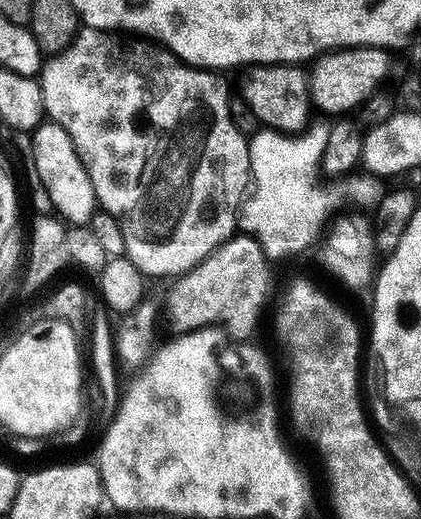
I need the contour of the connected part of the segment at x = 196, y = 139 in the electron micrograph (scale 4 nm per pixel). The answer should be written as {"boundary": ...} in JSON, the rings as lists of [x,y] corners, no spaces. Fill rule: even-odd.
{"boundary":[[[82,26],[73,38],[62,46],[60,51],[50,54],[44,60],[39,72],[45,115],[57,127],[61,126],[69,134],[69,139],[73,142],[74,149],[77,150],[74,151],[76,158],[81,160],[87,177],[95,189],[100,210],[115,217],[125,238],[125,243],[133,243],[133,247],[141,247],[141,251],[145,251],[145,247],[149,247],[149,251],[153,251],[153,244],[163,247],[166,241],[172,239],[174,234],[180,231],[192,232],[189,223],[193,223],[193,219],[197,219],[197,211],[201,211],[201,203],[205,203],[205,199],[209,199],[209,191],[213,191],[213,187],[217,187],[217,175],[221,175],[221,167],[233,167],[233,163],[237,163],[237,159],[245,159],[245,156],[249,154],[247,135],[244,135],[233,124],[236,122],[234,116],[229,113],[229,100],[226,92],[221,92],[221,87],[213,75],[216,74],[212,70],[181,62],[172,51],[156,42],[146,41],[141,37],[126,37],[121,33],[101,31],[97,27],[87,26]]]}

